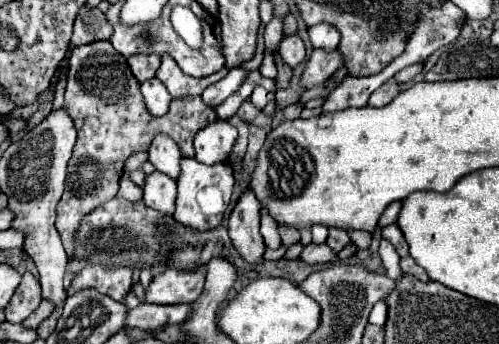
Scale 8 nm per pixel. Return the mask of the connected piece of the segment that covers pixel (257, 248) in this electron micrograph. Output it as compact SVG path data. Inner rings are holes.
M249 186L239 196L229 216L229 236L247 262L263 260L263 236L259 234L259 210L257 196L249 192Z

